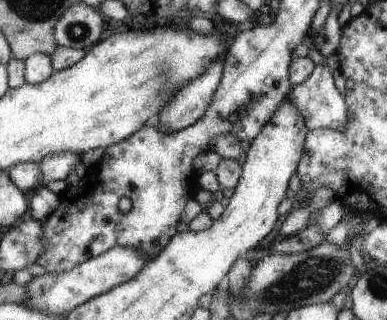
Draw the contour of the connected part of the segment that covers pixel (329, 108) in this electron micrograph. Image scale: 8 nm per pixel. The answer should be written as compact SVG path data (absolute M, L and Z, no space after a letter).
M316 65L307 79L292 87L291 97L308 129L328 128L335 131L344 131L350 123L351 117L349 116L347 99L336 88L332 73L326 66Z

